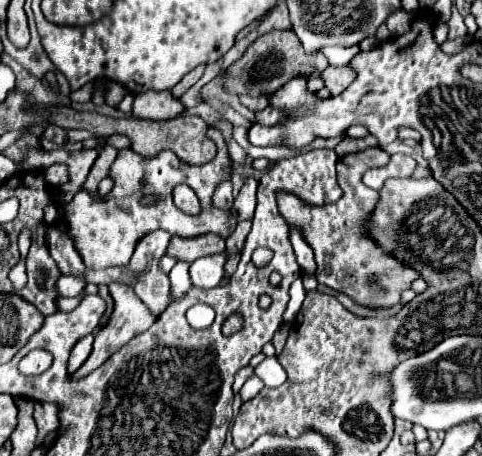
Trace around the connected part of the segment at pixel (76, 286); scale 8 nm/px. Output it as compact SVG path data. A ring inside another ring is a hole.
M60 275L60 279L56 281L56 291L62 297L76 297L78 293L82 293L84 281L76 279L76 277L68 277L68 275Z

